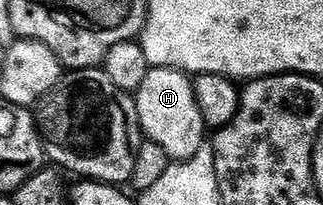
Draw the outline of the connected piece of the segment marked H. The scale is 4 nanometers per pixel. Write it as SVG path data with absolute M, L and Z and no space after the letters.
M176 67L148 70L145 81L141 81L141 87L134 92L134 97L139 127L144 136L150 142L161 145L170 159L188 159L205 146L203 134L208 134L209 128L201 117L201 109L197 109L195 84L188 72L178 71Z

